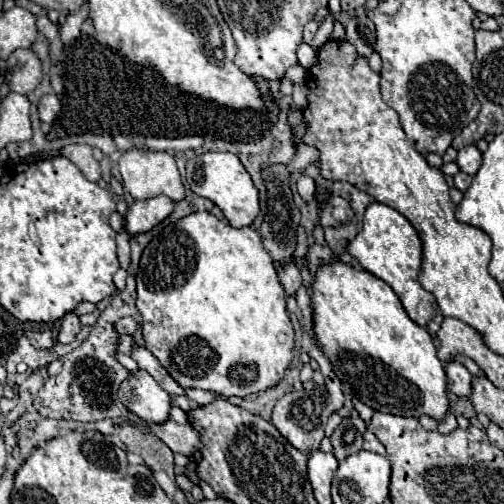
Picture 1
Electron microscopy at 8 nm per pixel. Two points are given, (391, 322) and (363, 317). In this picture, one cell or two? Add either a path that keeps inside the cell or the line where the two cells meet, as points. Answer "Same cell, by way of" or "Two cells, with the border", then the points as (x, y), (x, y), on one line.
Same cell, by way of (378, 312)

